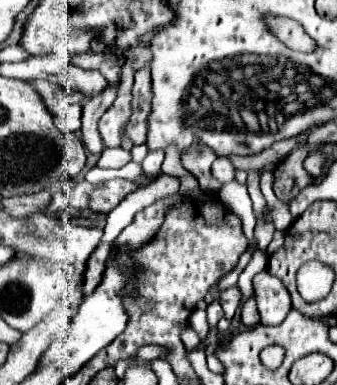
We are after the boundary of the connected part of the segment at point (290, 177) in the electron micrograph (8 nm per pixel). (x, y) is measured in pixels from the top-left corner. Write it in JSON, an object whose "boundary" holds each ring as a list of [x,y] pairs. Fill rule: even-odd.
{"boundary":[[[297,146],[275,170],[275,182],[273,190],[275,196],[281,198],[283,202],[291,202],[305,186],[315,182],[307,172],[303,170],[303,160],[307,158],[307,148]]]}

